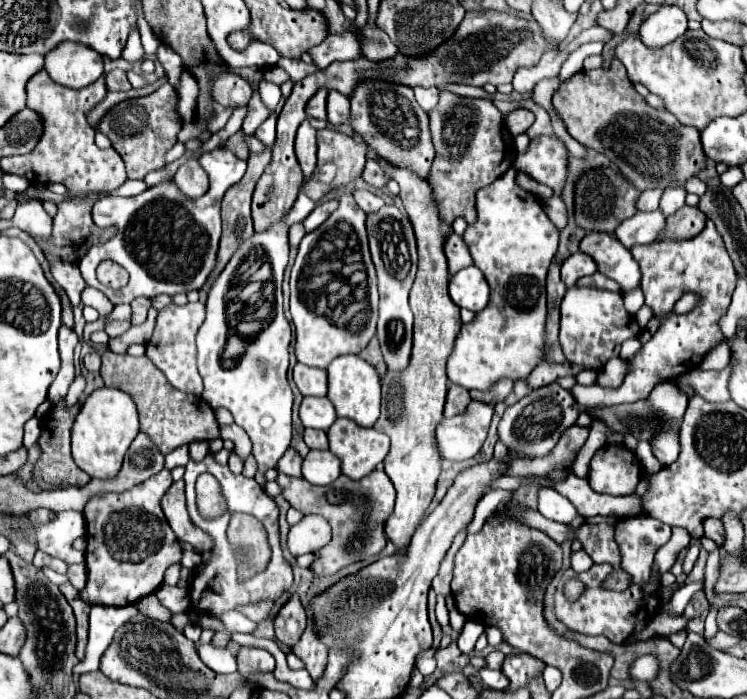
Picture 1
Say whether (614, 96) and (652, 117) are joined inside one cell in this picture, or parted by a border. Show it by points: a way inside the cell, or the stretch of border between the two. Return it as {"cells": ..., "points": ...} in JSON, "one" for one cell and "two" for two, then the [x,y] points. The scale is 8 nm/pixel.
{"cells":"one","points":[[632,109]]}

